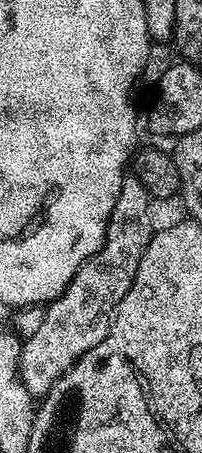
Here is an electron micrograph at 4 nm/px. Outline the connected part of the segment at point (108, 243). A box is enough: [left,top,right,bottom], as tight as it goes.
[20,174,154,398]

